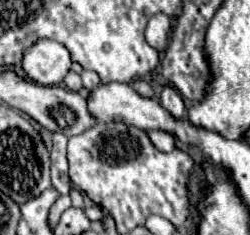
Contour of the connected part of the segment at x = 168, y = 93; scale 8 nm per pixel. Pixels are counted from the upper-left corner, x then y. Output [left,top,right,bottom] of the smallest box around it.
[161,86,185,118]

